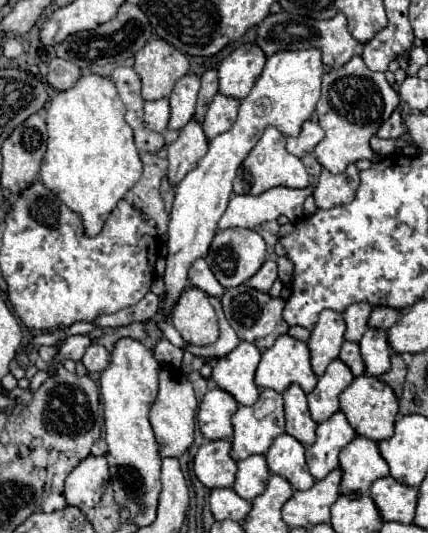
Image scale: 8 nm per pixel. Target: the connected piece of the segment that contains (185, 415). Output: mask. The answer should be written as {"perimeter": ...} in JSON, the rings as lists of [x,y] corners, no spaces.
{"perimeter":[[[163,368],[159,372],[159,394],[149,410],[149,422],[153,426],[161,458],[179,458],[193,444],[195,410],[197,410],[197,400],[187,376],[181,370]]]}

